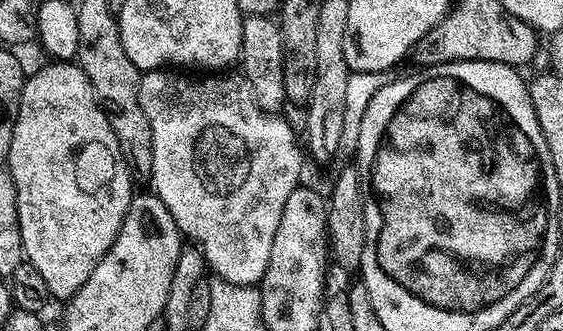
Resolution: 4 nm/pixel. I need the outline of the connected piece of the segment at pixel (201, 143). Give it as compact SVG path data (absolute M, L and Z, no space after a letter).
M157 70L145 72L140 78L140 105L142 114L146 114L146 122L150 122L150 134L152 135L152 174L150 177L151 191L164 203L166 210L174 218L174 222L180 228L189 241L195 242L200 251L204 253L204 262L209 269L212 268L219 279L235 284L259 285L260 280L266 274L266 266L270 262L270 246L274 246L274 233L278 231L278 222L282 219L282 210L286 206L286 198L301 183L300 167L304 160L300 157L300 148L296 145L296 136L292 128L283 120L283 115L269 114L262 111L258 102L254 102L254 94L250 90L248 81L243 75L224 76L228 74L204 74L201 80L195 80L195 75L179 76L176 70Z

